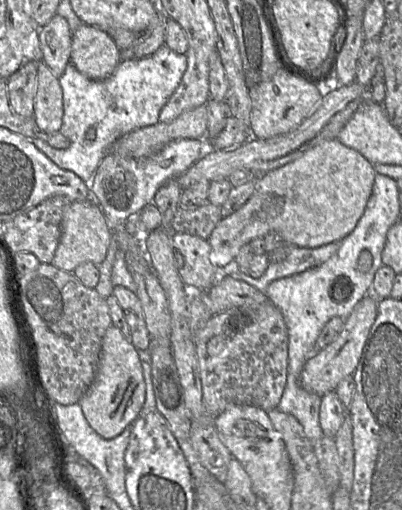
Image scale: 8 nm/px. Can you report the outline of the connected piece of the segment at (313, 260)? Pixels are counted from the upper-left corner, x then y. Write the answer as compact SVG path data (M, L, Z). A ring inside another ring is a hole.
M341 242L329 243L317 248L288 245L289 253L286 259L277 263L270 262L266 272L259 279L255 279L240 270L236 260L223 268L218 268L218 278L219 276L231 275L265 294L267 287L273 281L322 265L338 251L340 245Z

